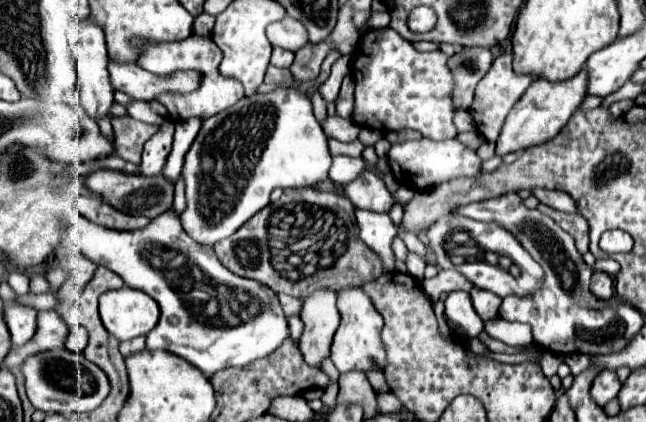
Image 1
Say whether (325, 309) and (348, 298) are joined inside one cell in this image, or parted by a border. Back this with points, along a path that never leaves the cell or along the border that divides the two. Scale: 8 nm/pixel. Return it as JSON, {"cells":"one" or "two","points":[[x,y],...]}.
{"cells":"two","points":[[330,356],[330,348],[335,333],[339,328],[341,320],[341,313],[339,313],[336,304],[338,292]]}

